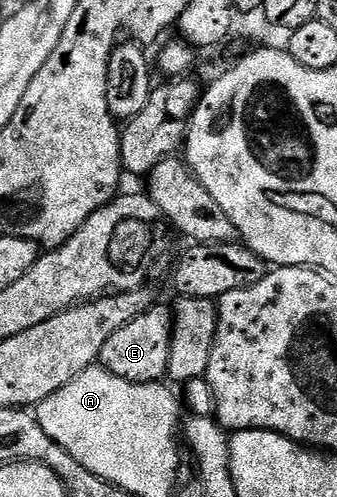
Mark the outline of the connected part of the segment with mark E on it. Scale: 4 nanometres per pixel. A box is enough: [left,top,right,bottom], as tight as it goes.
[99,303,173,385]

